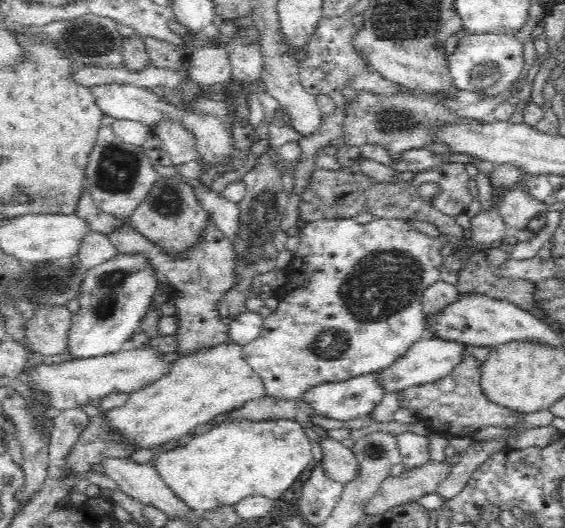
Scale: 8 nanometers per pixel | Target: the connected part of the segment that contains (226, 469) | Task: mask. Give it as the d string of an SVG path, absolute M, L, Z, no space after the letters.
M277 419L265 422L231 422L220 424L208 432L191 438L185 447L163 452L155 458L156 471L169 488L193 512L216 510L219 506L234 506L241 498L249 495L263 495L271 500L279 499L299 476L313 462L311 442L306 432L309 428L292 419Z

